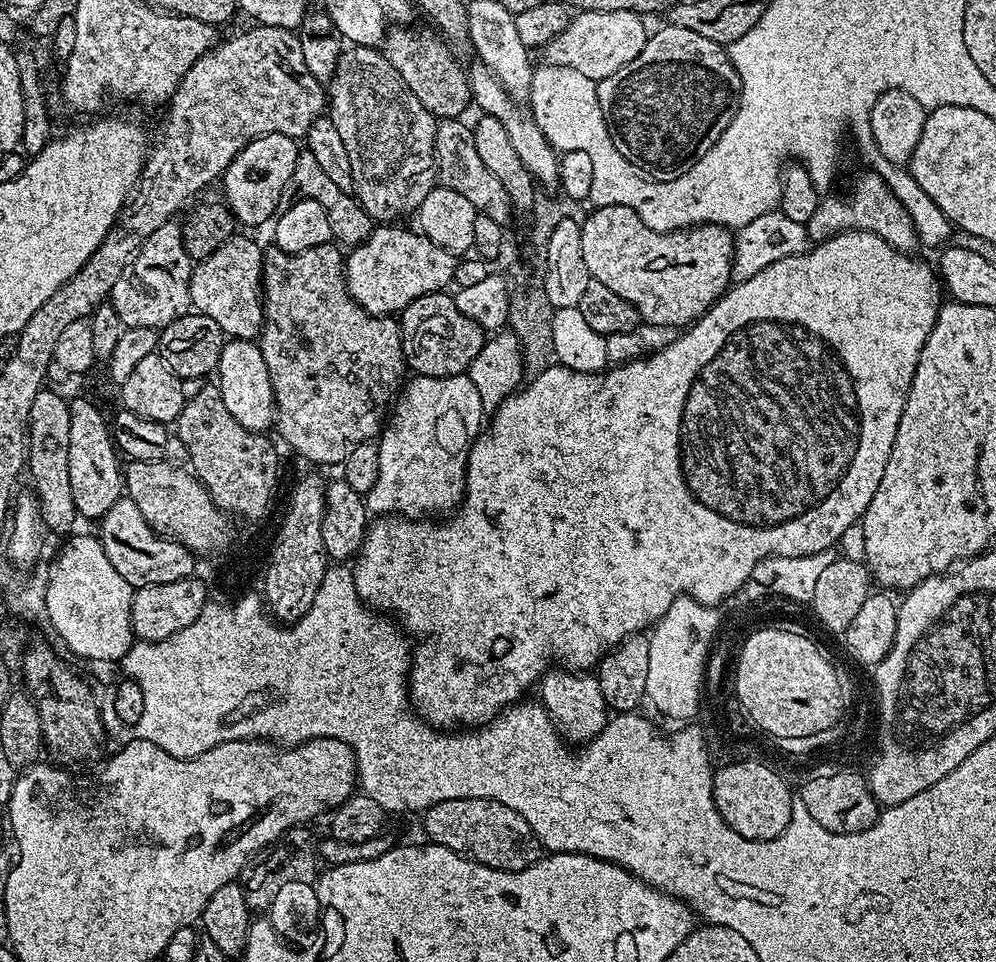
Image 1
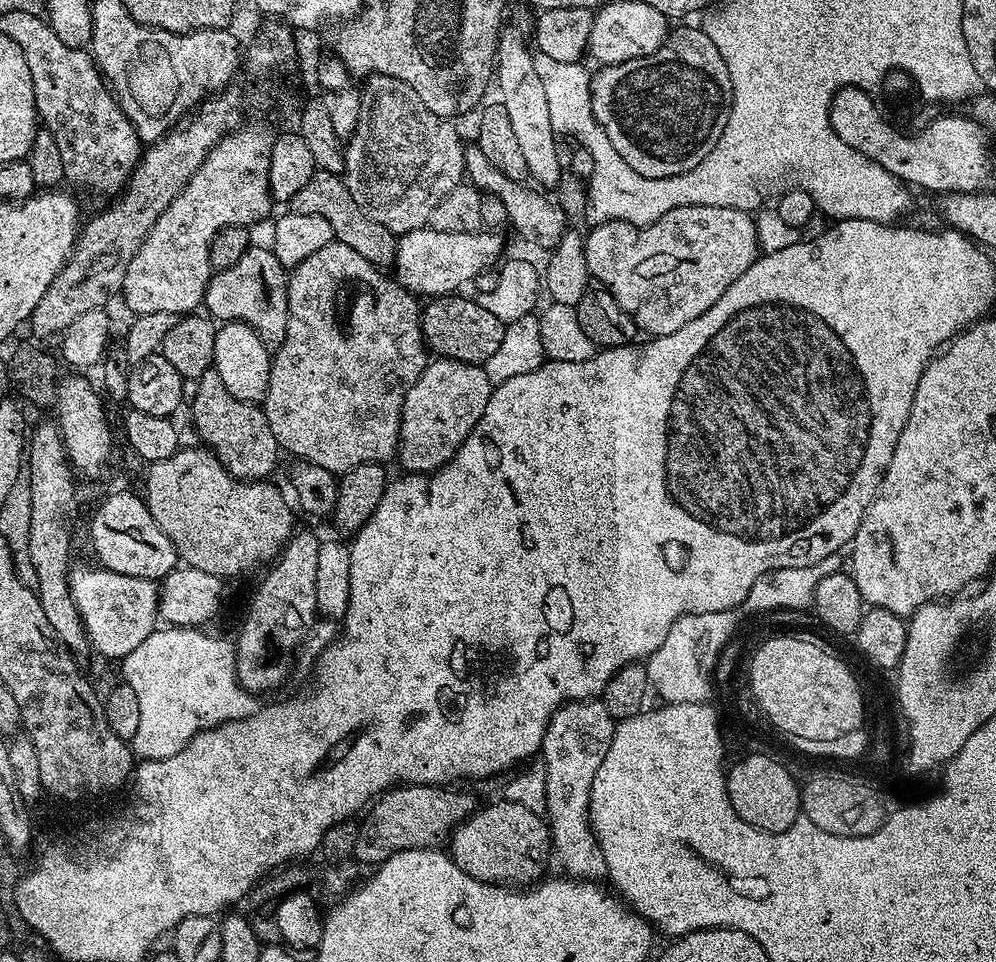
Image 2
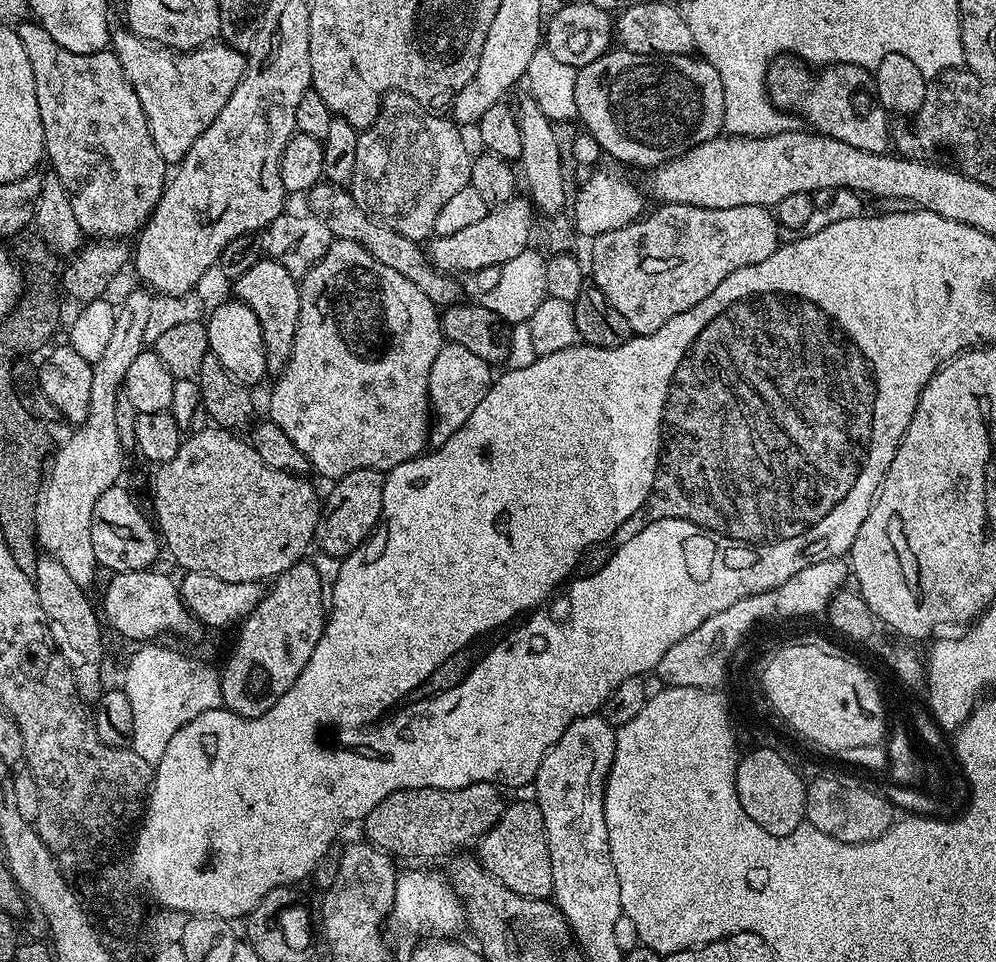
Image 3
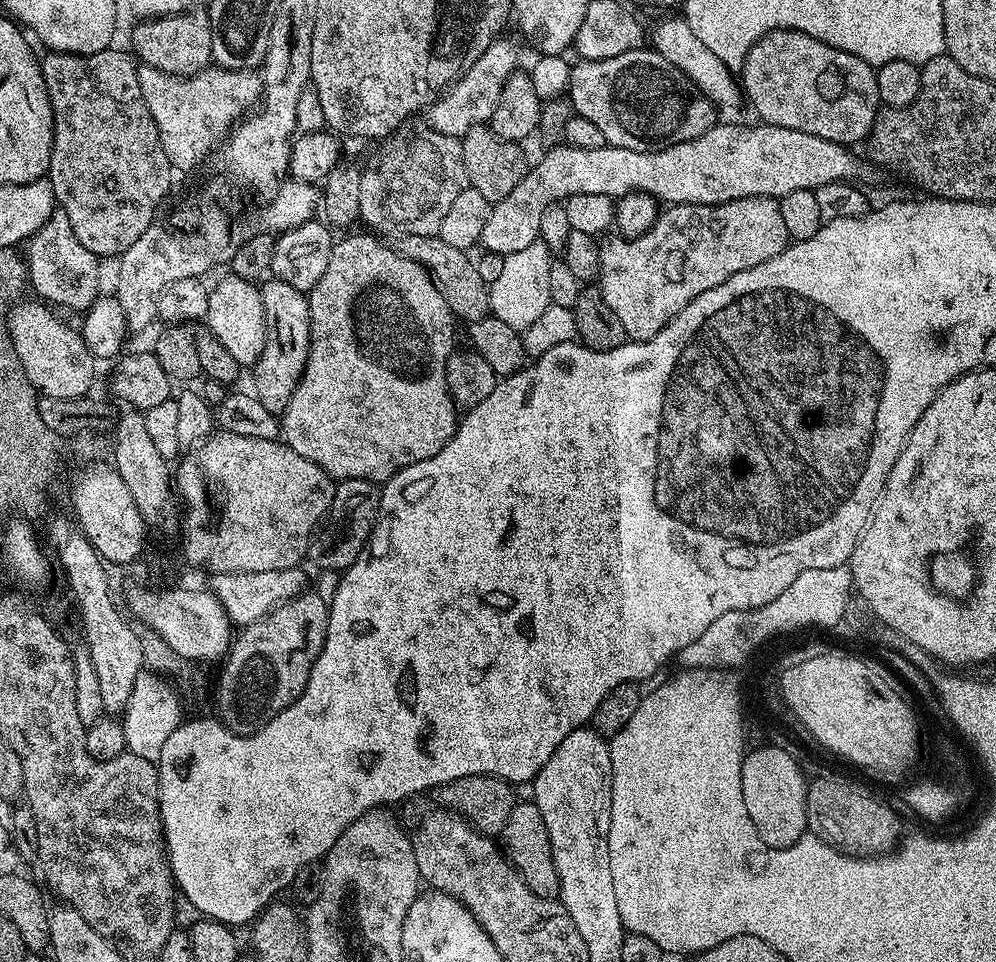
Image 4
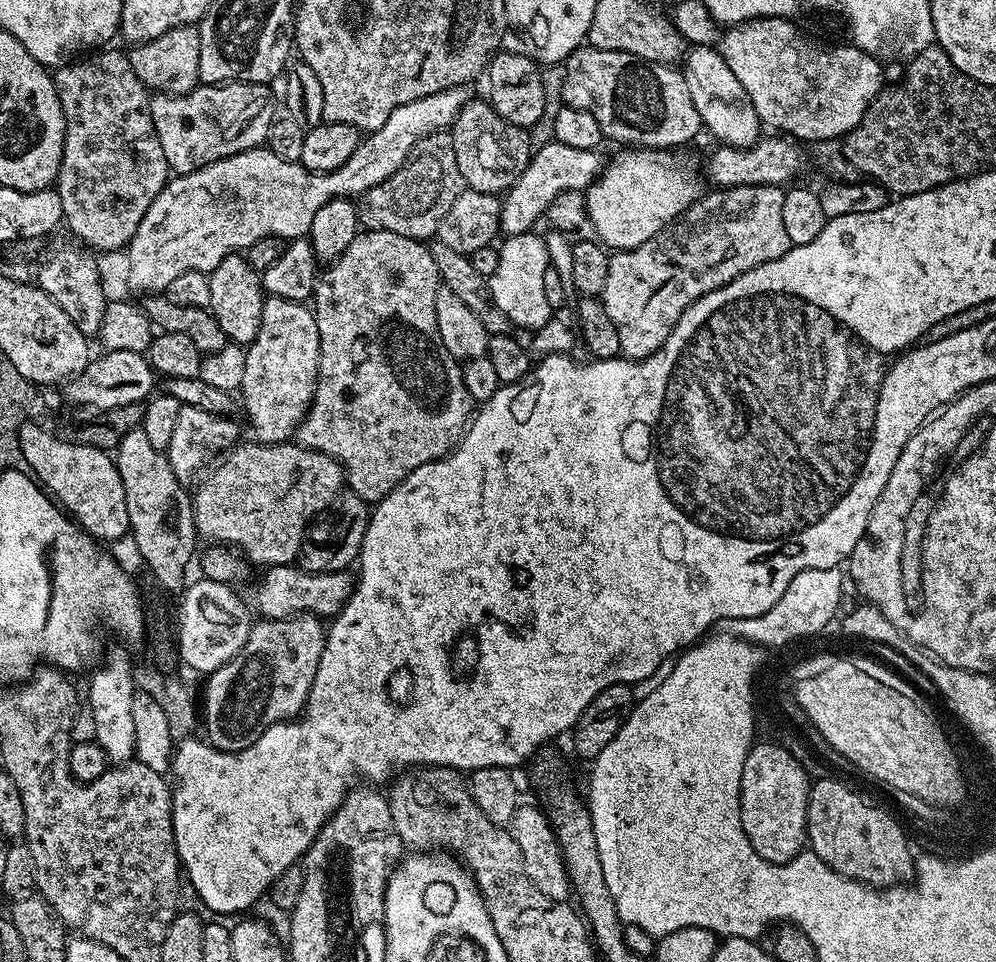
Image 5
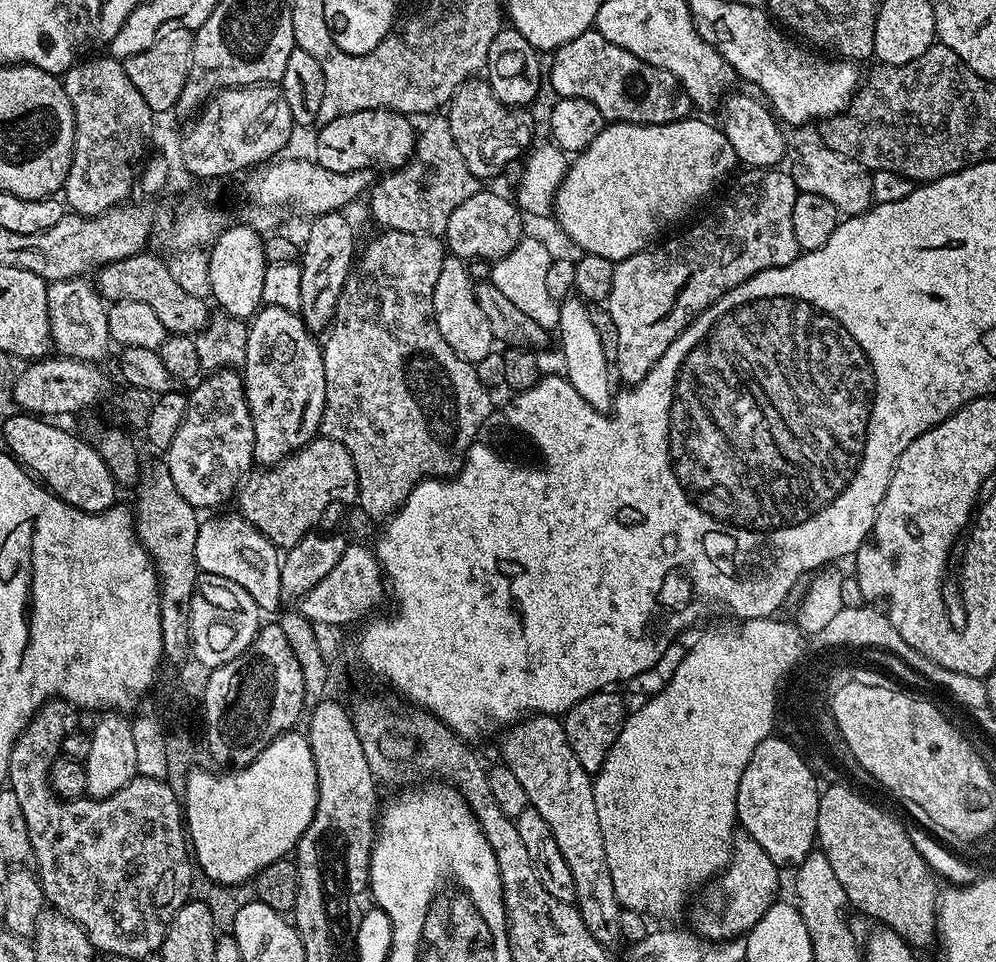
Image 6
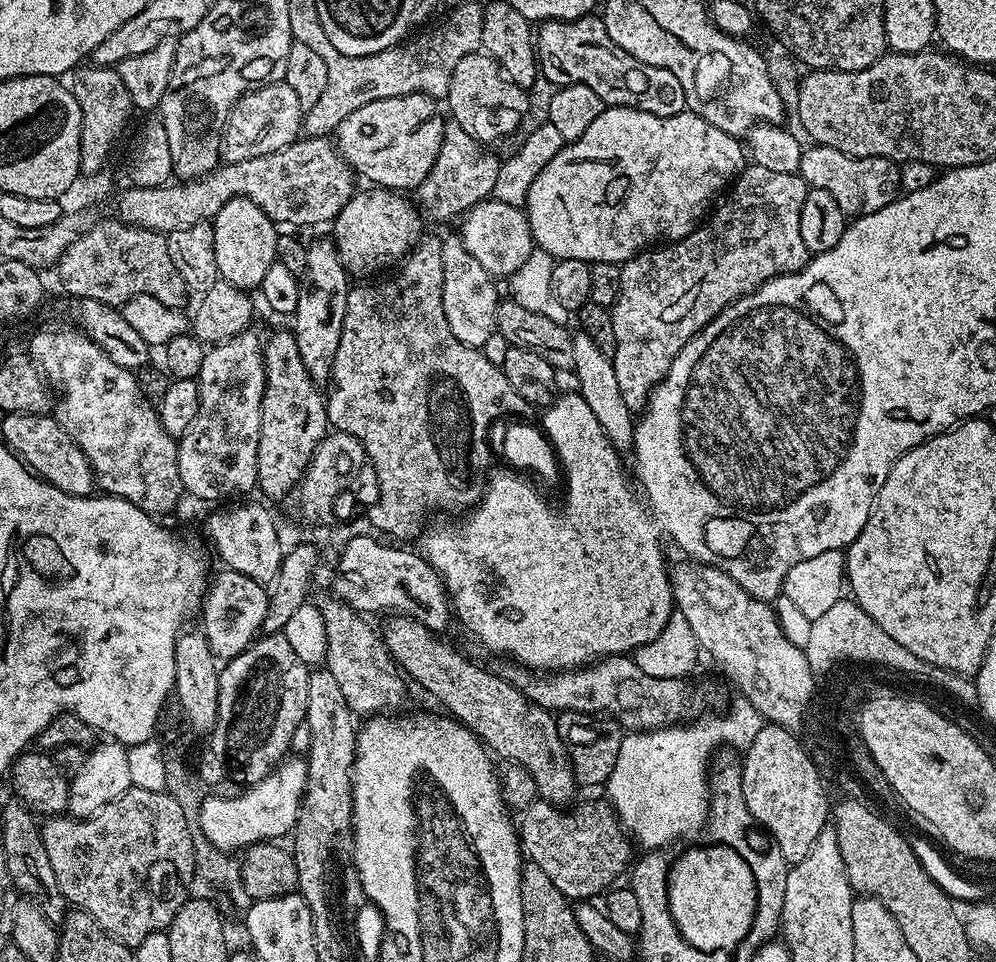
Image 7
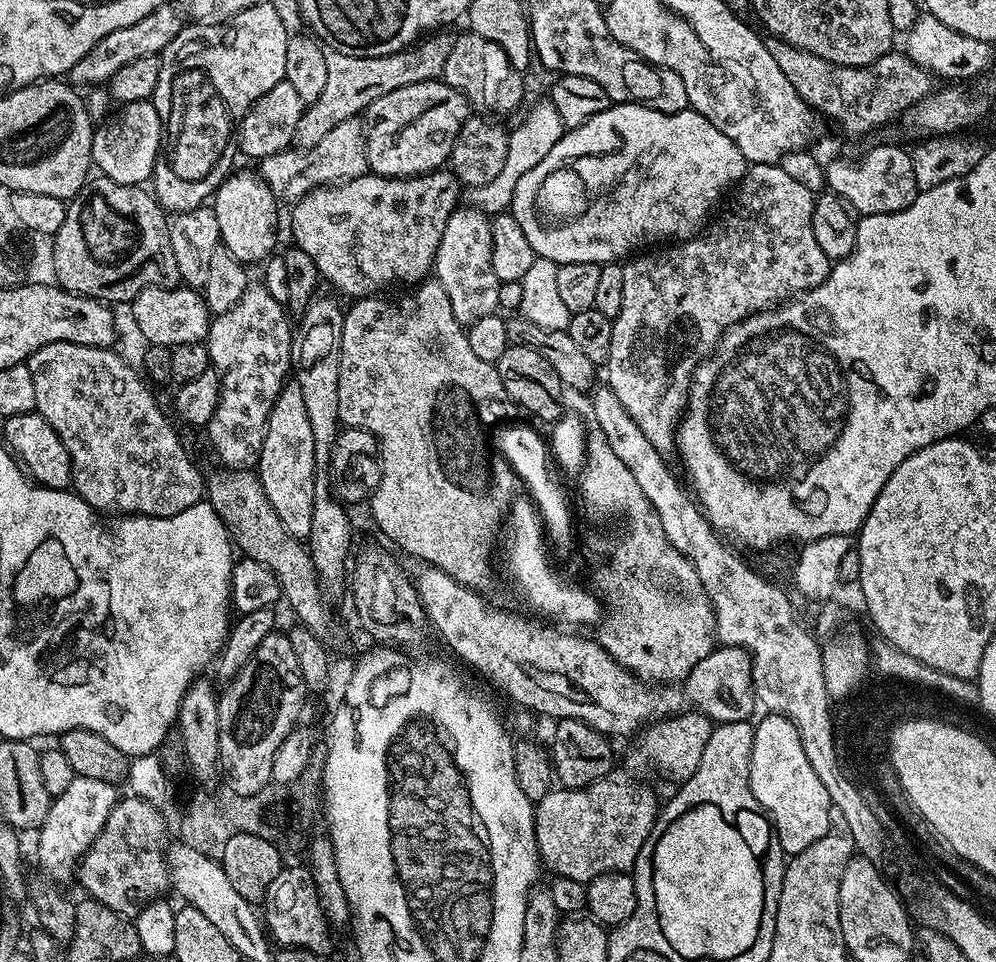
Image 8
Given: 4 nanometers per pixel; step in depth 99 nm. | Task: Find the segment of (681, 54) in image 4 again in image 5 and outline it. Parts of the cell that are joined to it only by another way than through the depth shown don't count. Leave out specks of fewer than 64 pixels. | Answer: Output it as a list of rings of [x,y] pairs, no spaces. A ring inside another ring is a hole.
[[[707,44],[689,47],[682,60],[682,71],[686,90],[690,90],[690,98],[694,98],[701,125],[707,131],[709,128],[720,139],[717,141],[721,145],[748,148],[761,139],[760,115],[758,110],[754,110],[754,102],[750,102],[750,94],[746,94],[742,82],[738,82],[737,76],[731,72],[730,66],[726,66],[722,54],[715,47]]]

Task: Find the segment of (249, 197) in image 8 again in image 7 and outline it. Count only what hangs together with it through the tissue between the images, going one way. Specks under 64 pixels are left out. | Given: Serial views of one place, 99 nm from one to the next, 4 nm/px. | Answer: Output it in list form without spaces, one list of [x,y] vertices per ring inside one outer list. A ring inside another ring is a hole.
[[[235,196],[211,221],[214,230],[214,258],[220,271],[219,279],[225,280],[231,288],[241,290],[259,289],[266,270],[277,263],[276,238],[278,228],[274,221],[252,200]]]

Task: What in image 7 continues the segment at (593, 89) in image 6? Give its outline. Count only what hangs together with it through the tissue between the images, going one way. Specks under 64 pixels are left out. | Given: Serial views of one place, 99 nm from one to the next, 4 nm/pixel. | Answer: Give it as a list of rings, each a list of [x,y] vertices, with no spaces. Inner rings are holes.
[[[599,15],[579,16],[576,20],[567,22],[554,20],[541,23],[534,39],[539,75],[544,76],[554,85],[590,86],[590,90],[594,90],[594,94],[598,94],[598,98],[602,98],[602,102],[606,106],[614,108],[637,108],[646,114],[655,116],[676,116],[679,112],[685,111],[682,82],[678,78],[674,78],[674,74],[670,74],[670,70],[643,64],[638,58],[634,58],[629,52],[617,46],[614,38],[610,38],[610,34],[606,34],[606,26]]]

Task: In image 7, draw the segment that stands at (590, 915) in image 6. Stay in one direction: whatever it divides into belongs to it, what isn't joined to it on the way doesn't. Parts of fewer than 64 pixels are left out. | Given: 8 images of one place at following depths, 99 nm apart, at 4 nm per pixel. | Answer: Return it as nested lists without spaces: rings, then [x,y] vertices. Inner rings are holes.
[[[399,614],[389,615],[385,620],[388,621],[382,627],[382,639],[407,679],[417,680],[434,699],[441,700],[449,708],[447,711],[483,742],[489,753],[500,755],[501,761],[526,766],[536,783],[539,799],[568,806],[564,804],[575,798],[578,785],[568,762],[568,751],[558,734],[556,716],[526,698],[503,675],[495,676],[467,660],[421,620]]]

